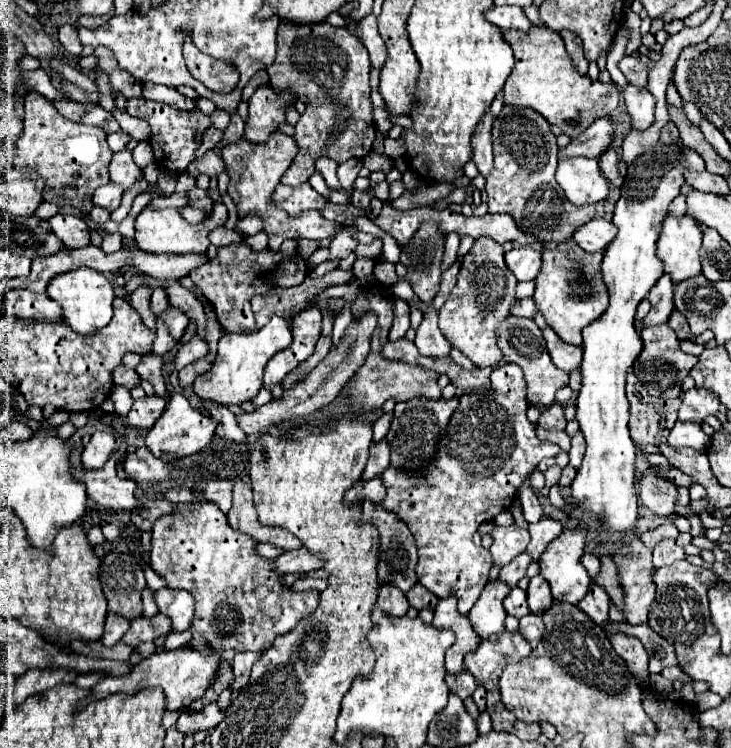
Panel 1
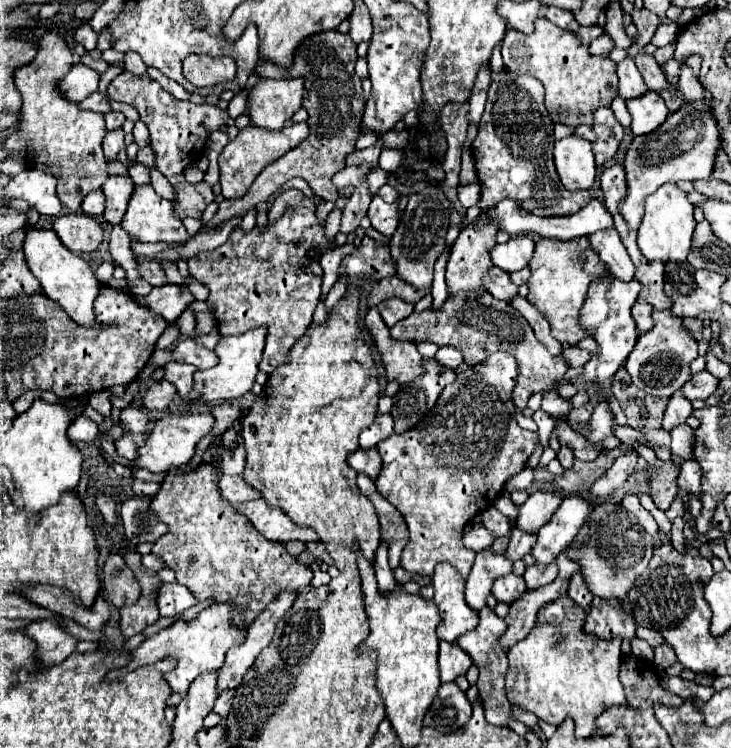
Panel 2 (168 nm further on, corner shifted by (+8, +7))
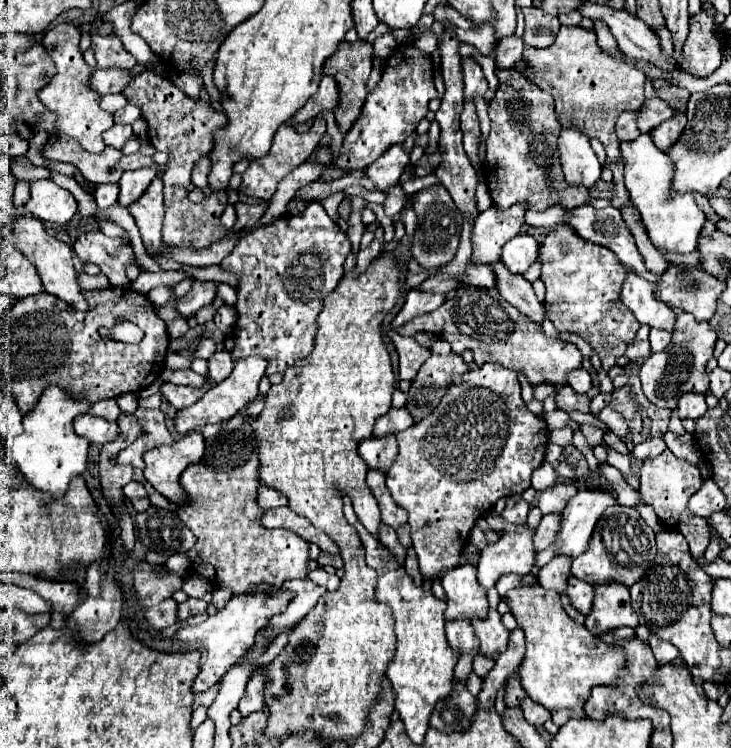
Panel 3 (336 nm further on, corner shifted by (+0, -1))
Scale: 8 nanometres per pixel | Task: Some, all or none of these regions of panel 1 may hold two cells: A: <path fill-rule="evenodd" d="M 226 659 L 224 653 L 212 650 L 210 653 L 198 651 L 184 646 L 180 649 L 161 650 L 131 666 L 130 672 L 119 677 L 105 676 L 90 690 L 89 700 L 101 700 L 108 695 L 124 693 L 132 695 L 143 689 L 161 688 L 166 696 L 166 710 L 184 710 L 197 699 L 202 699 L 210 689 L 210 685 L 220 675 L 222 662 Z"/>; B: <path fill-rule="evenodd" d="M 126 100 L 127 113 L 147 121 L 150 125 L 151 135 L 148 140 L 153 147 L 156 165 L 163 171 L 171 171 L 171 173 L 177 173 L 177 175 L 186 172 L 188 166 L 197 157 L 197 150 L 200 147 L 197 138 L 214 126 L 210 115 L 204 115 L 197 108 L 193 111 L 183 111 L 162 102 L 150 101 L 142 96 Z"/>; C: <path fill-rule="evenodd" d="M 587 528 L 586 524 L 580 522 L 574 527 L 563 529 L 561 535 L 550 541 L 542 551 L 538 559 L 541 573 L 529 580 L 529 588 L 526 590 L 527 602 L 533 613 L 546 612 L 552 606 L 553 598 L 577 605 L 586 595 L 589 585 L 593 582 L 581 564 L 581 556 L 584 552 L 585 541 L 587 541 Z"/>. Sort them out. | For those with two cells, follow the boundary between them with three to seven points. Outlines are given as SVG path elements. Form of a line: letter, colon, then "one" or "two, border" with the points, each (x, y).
A: one
B: one
C: two, border (539, 574), (548, 583), (553, 597)

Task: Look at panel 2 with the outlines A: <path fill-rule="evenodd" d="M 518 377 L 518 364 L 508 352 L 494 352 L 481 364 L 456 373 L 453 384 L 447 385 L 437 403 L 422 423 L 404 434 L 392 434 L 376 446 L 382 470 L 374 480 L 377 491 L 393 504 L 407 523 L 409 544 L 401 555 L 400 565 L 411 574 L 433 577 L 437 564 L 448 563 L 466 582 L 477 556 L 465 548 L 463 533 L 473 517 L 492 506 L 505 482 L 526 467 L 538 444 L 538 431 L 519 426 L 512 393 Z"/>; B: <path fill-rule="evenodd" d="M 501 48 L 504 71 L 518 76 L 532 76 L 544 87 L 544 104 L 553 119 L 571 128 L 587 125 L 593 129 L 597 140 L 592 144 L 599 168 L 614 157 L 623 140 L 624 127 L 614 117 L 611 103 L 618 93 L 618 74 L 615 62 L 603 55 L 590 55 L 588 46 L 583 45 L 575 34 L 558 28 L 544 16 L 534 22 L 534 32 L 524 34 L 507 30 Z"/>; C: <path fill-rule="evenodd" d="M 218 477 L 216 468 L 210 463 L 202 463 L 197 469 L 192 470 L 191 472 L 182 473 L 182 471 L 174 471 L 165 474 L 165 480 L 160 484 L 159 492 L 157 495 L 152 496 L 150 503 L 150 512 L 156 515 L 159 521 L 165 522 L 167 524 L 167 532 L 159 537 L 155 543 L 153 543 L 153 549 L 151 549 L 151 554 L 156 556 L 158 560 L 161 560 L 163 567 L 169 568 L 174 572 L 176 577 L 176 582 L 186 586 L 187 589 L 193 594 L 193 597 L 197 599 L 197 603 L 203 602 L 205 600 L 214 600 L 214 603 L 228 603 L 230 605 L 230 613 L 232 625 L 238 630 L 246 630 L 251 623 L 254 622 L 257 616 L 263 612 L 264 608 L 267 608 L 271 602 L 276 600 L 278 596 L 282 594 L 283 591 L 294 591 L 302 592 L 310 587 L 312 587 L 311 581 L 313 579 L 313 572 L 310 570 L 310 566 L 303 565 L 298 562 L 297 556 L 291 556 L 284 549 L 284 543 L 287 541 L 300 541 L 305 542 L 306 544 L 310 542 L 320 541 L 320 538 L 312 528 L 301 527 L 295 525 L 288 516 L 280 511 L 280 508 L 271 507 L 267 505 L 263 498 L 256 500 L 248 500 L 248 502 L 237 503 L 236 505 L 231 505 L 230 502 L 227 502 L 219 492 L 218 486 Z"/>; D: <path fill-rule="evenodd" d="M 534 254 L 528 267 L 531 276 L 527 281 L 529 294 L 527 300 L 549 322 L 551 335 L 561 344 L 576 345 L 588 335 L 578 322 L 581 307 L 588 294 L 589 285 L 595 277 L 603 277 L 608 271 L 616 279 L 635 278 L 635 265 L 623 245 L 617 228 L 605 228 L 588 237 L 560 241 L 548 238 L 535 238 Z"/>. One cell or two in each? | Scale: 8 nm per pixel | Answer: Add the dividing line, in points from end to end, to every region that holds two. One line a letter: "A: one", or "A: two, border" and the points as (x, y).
A: one
B: two, border (609, 107), (599, 106), (592, 113), (593, 122), (590, 126)
C: two, border (234, 505), (233, 507), (267, 538), (283, 543)
D: two, border (587, 237), (586, 239), (590, 247), (608, 270)

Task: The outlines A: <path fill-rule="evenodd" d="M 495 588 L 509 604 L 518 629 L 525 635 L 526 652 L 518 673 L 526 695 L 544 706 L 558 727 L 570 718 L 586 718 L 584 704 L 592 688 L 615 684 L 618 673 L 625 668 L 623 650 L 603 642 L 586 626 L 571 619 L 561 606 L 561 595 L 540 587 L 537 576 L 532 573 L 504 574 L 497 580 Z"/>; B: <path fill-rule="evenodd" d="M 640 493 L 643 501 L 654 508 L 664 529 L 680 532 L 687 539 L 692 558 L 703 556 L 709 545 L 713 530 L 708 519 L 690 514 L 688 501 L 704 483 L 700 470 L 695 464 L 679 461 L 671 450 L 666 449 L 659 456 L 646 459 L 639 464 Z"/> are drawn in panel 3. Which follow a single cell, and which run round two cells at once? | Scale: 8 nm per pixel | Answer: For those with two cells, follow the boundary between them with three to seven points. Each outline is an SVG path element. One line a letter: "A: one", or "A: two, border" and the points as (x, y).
A: two, border (537, 584), (515, 587), (509, 590), (503, 596), (504, 598)
B: one

